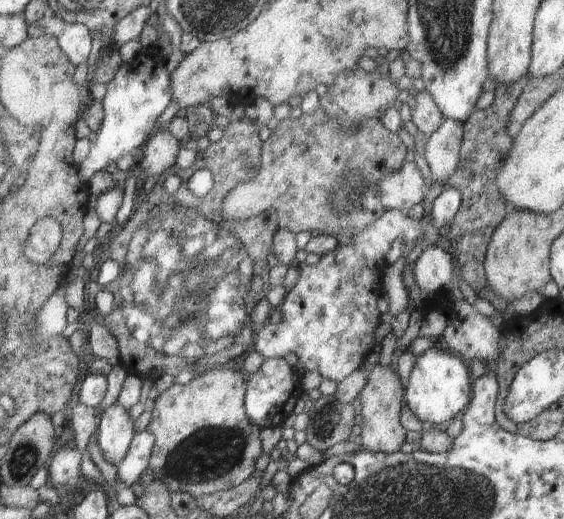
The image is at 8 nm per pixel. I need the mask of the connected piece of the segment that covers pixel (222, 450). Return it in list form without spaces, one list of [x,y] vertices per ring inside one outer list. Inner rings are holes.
[[[216,369],[205,371],[201,375],[197,375],[189,384],[185,386],[174,384],[165,392],[161,392],[160,396],[156,399],[153,405],[153,414],[151,414],[151,423],[148,426],[149,433],[154,439],[154,446],[150,455],[148,463],[148,470],[153,474],[155,479],[158,479],[171,494],[173,492],[186,492],[195,497],[203,497],[204,495],[211,495],[218,491],[227,491],[239,484],[248,480],[256,470],[256,462],[262,453],[262,442],[260,441],[260,433],[262,429],[256,426],[247,417],[244,410],[244,395],[246,394],[246,385],[244,384],[242,376],[238,373],[226,369]]]

